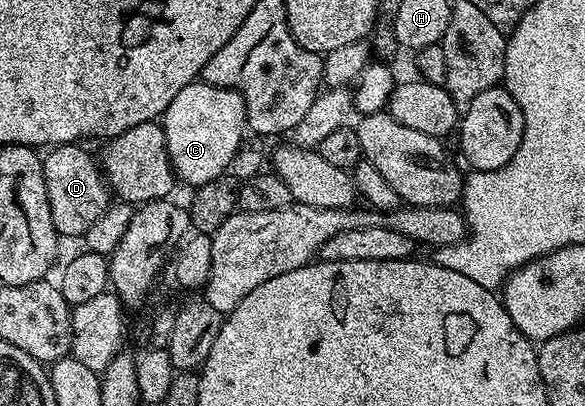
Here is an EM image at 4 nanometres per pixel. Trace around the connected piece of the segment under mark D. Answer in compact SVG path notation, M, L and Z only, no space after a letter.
M70 143L68 145L55 145L48 150L49 154L44 154L41 166L43 167L43 179L47 183L47 203L51 203L51 219L55 223L58 234L62 238L65 237L77 237L77 239L84 238L87 227L91 227L91 223L95 223L95 219L99 219L99 215L103 215L103 211L107 211L107 207L111 203L111 190L106 182L104 172L99 164L96 156L92 157L87 150L84 149L84 144L81 143Z

